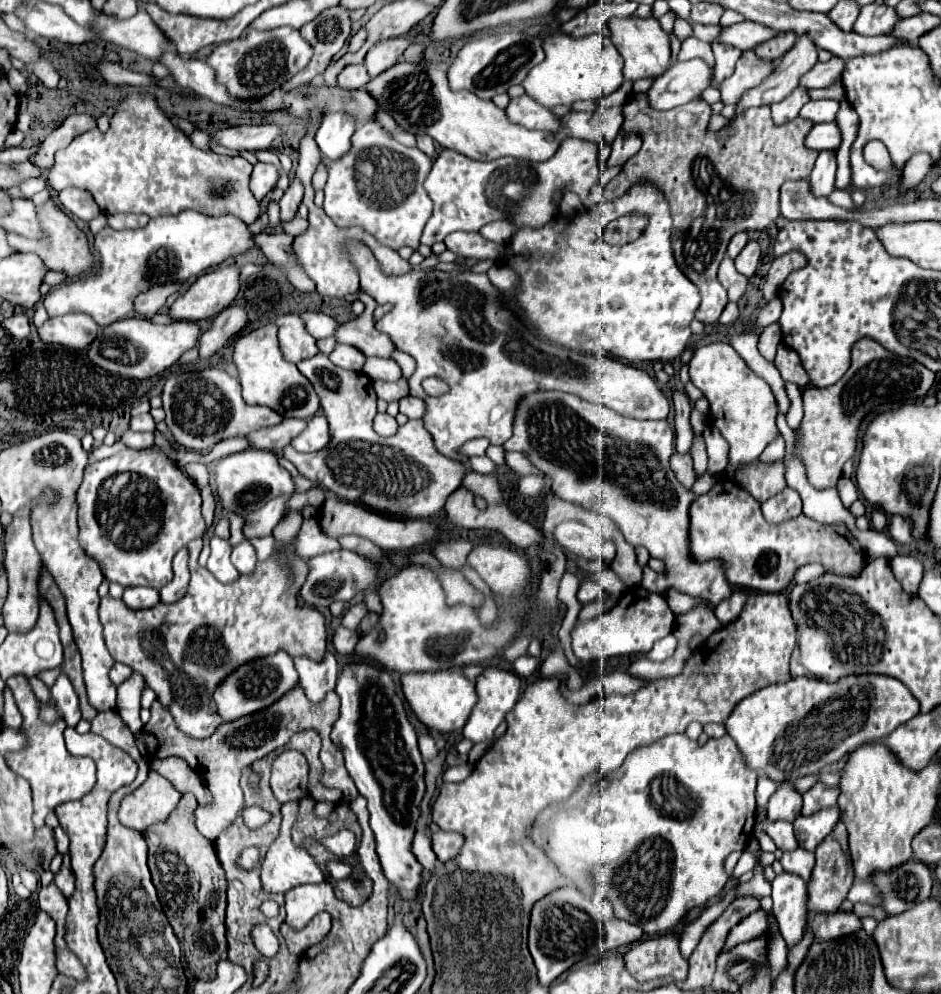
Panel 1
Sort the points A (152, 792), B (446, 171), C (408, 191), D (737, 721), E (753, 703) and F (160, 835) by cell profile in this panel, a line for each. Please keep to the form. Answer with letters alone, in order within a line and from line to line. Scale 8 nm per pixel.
A
B
C
D E
F

